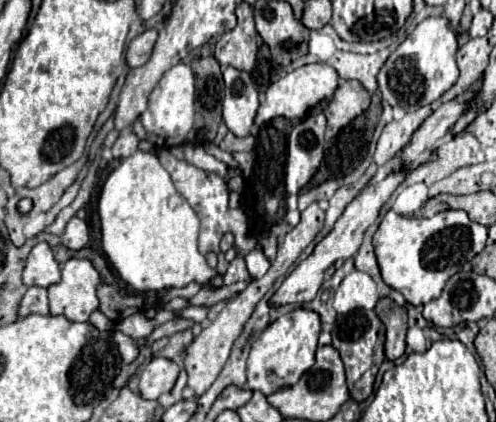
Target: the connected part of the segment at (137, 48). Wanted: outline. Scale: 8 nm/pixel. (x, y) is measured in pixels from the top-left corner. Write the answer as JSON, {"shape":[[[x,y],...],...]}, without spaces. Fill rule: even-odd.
{"shape":[[[144,30],[140,36],[136,36],[130,44],[128,44],[128,50],[126,50],[126,60],[128,60],[128,66],[130,68],[138,68],[142,66],[148,58],[150,58],[150,52],[154,48],[154,42],[158,38],[158,30]]]}

